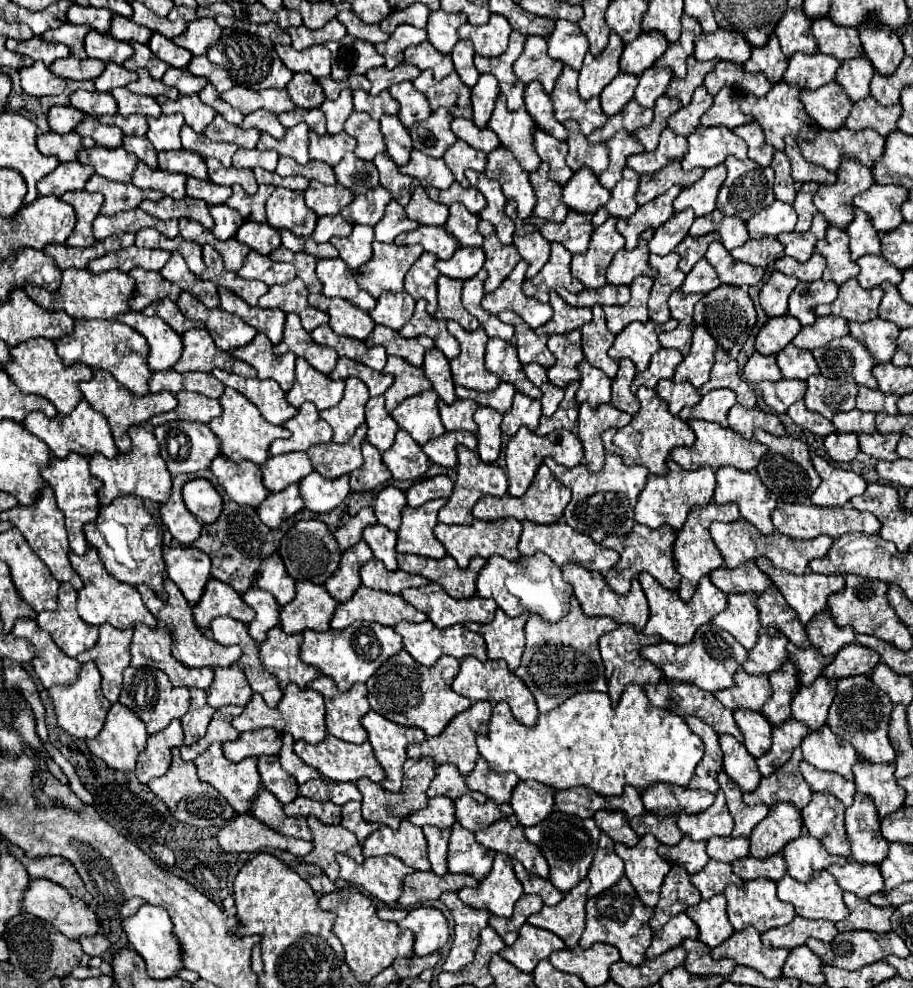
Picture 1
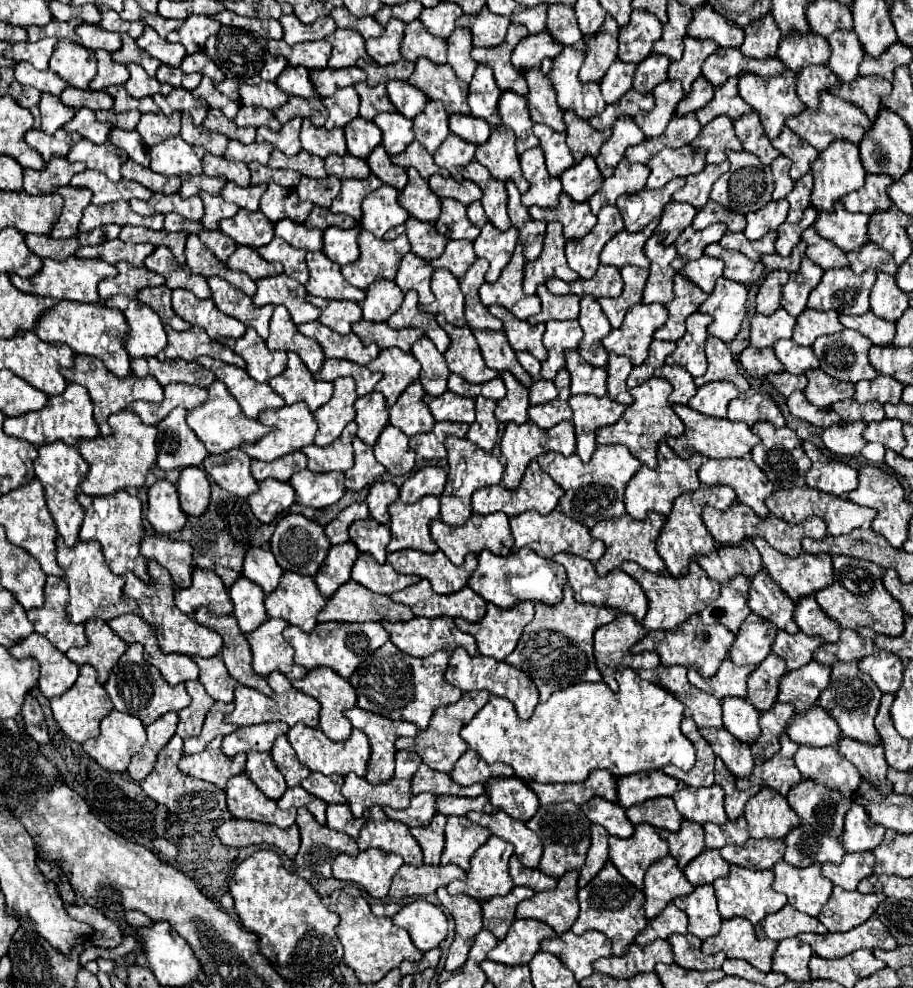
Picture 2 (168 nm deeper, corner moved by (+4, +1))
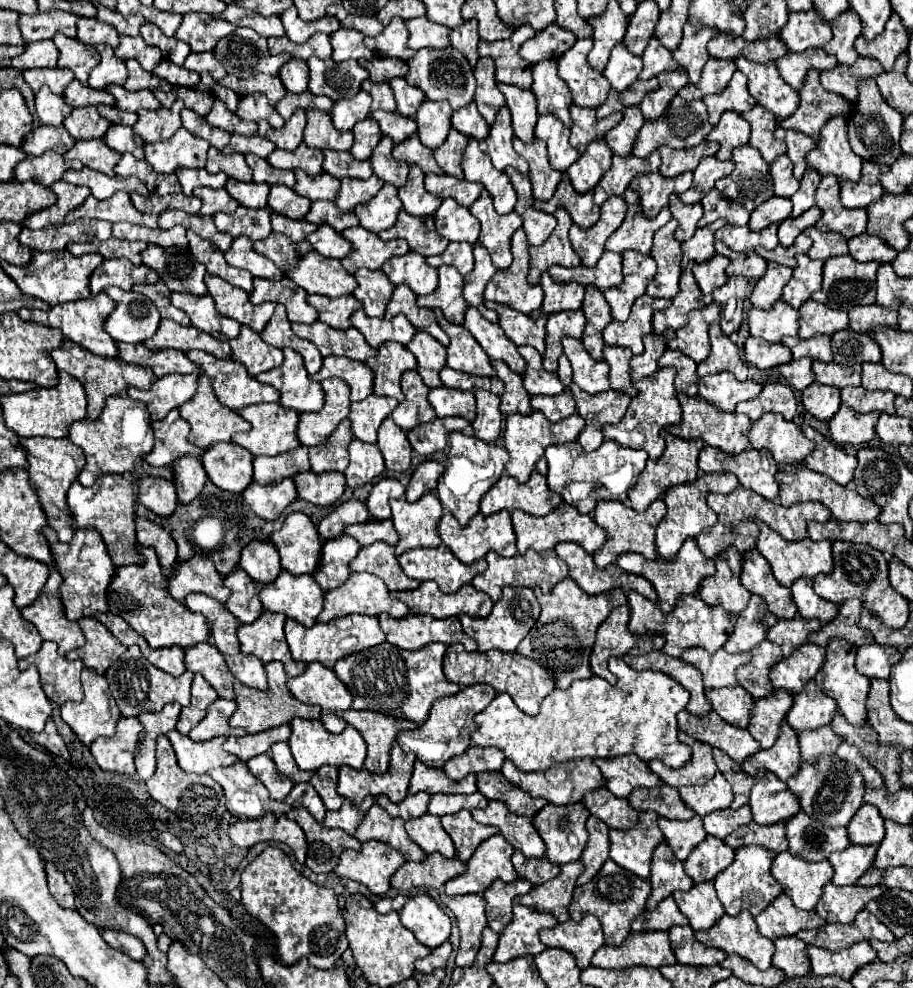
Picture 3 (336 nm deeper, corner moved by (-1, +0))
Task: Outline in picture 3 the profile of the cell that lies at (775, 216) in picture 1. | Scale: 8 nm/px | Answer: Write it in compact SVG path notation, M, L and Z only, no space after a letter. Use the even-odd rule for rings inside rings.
M775 195L775 197L767 199L767 203L761 203L759 207L755 207L755 211L751 211L749 229L761 231L763 227L767 227L771 223L781 223L789 217L791 217L791 201Z

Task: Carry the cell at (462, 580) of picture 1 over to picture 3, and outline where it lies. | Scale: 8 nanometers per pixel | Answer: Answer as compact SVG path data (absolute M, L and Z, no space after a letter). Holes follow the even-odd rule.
M445 545L435 549L409 549L399 557L401 569L417 581L435 581L443 593L455 593L461 585L487 569L487 561L479 559L471 565L461 563Z

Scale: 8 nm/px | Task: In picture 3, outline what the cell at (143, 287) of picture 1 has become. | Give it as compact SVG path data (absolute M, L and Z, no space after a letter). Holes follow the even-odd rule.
M109 259L103 261L91 275L91 295L105 291L105 287L115 285L131 291L137 283L157 283L159 275L147 265L133 265L129 259Z

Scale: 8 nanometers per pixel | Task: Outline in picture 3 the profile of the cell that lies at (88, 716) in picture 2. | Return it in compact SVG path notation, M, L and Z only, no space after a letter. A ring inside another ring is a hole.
M83 669L81 685L83 685L83 701L81 703L69 701L69 703L61 705L61 719L73 729L73 733L79 737L79 741L89 747L97 737L111 737L115 733L115 725L117 725L121 713L117 709L113 695L109 693L109 685L103 675L99 675L91 669Z

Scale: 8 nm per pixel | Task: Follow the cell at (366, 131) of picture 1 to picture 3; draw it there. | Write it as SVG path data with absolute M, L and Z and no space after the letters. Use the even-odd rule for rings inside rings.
M369 117L369 119L363 119L359 121L355 127L353 127L353 135L355 135L355 143L351 147L351 153L355 159L359 161L365 161L371 157L375 145L379 143L381 139L381 129L379 125Z

